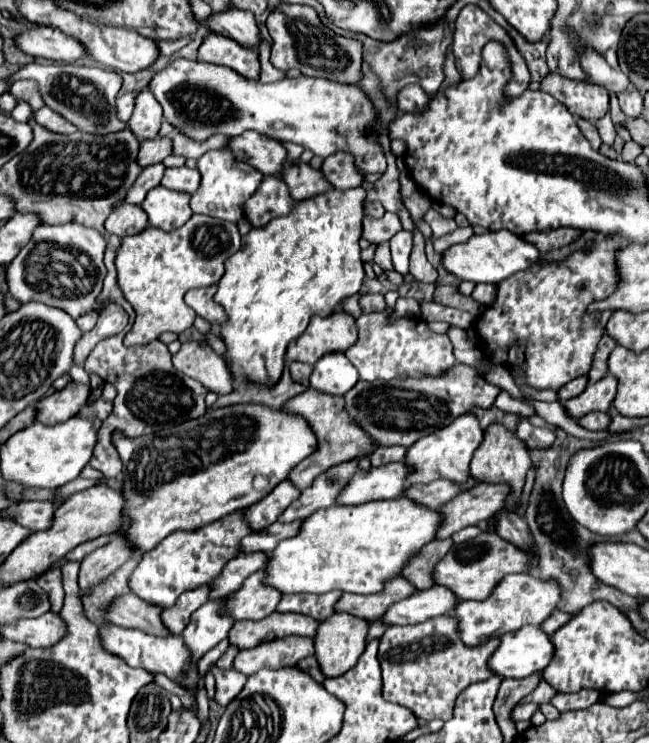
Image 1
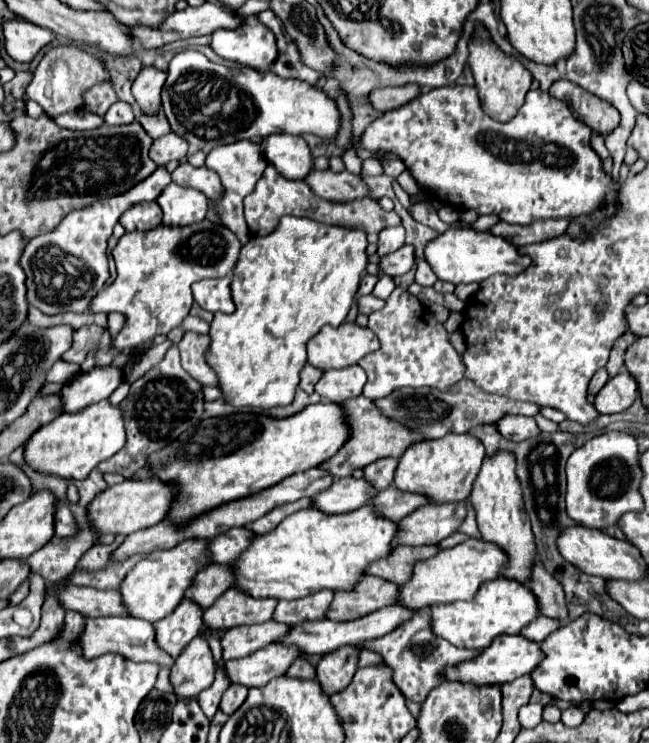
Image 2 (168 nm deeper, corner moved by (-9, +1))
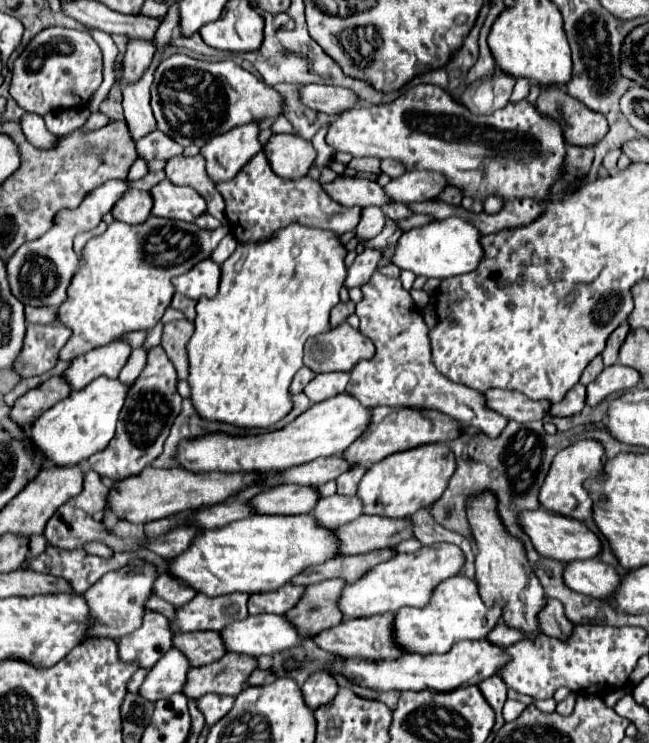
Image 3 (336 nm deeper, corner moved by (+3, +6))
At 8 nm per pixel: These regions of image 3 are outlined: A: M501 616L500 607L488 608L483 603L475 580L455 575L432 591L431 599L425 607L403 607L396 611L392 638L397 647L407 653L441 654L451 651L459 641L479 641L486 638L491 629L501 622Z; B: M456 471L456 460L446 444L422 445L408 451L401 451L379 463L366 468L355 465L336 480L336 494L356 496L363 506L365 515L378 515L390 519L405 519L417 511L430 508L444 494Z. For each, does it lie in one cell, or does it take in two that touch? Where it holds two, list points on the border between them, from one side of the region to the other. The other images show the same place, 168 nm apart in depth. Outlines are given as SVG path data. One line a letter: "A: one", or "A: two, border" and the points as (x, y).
A: one
B: two, border (367, 468), (359, 480), (355, 491), (356, 495)

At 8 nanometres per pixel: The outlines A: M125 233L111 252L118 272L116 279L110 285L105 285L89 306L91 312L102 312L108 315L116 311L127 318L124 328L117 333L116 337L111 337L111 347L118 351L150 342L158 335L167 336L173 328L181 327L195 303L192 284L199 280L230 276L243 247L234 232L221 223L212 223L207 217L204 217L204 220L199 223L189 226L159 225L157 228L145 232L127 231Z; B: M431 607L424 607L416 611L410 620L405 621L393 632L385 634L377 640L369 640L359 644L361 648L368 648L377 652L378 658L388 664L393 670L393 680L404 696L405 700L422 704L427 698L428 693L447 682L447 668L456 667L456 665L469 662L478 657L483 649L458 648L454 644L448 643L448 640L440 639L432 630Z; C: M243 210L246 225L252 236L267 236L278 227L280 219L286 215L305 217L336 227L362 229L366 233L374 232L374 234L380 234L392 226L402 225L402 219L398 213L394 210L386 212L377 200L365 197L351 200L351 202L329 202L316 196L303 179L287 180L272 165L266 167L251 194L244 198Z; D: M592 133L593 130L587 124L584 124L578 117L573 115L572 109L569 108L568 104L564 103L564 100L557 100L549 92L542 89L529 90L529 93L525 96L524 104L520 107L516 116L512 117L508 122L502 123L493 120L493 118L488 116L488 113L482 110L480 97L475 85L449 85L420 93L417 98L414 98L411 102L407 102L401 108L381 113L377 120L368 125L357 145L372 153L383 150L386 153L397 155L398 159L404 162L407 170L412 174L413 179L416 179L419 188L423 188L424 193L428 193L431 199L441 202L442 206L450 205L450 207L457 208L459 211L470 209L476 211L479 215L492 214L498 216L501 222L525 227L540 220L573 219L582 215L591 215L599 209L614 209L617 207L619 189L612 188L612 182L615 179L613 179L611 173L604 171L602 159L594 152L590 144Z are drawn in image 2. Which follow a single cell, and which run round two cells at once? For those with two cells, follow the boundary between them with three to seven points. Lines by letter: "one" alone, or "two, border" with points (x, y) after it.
A: one
B: one
C: one
D: one

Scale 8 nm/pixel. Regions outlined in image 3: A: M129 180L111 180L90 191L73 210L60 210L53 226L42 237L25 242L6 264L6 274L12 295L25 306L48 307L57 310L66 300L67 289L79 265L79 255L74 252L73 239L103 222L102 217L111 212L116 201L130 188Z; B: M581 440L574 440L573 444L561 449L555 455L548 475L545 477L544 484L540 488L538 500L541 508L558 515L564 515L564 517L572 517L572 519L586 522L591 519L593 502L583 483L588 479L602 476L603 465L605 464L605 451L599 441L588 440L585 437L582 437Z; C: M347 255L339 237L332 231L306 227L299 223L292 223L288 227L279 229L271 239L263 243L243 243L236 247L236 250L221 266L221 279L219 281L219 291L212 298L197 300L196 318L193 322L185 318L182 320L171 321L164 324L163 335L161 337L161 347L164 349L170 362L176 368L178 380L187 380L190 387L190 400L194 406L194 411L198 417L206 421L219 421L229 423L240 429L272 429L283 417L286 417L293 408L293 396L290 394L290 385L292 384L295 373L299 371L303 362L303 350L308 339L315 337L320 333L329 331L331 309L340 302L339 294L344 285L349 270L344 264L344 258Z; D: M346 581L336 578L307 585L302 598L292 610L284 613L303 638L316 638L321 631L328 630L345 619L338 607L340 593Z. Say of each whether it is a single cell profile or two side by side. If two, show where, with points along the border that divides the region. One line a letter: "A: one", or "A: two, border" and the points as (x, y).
A: one
B: one
C: two, border (193, 322), (193, 332), (186, 344), (187, 379)
D: one

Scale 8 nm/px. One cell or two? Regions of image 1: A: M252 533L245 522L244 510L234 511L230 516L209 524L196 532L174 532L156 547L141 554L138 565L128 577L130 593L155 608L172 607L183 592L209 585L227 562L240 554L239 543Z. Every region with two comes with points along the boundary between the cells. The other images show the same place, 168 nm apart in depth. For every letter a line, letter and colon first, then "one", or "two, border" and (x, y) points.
A: one

